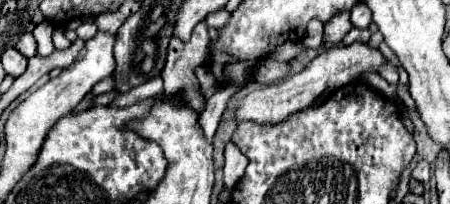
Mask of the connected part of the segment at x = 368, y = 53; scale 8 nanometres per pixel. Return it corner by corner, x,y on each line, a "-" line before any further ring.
354,41
352,45
338,45
338,47
326,49
316,59
312,59
300,73
288,77
286,81
282,81
278,85
268,85
260,91
250,93
242,101
240,109
236,111
236,117
238,117
238,121
256,121
256,123
282,121
290,113
296,113
300,109
310,107
324,91
340,89
340,87
348,85
350,81
354,81
356,77
364,77
366,73
378,73
380,67
386,63
388,63
388,59
376,47
370,47
368,43
362,43
362,41

